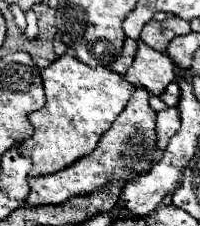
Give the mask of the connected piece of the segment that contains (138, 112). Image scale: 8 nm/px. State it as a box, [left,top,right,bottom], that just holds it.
[27,87,161,205]

